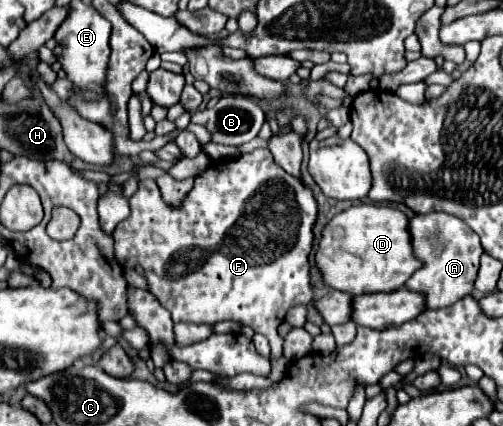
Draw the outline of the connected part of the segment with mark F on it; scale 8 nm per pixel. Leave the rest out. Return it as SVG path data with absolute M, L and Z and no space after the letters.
M254 150L220 162L220 166L212 162L194 178L194 188L178 210L162 204L156 180L140 180L136 194L130 198L130 210L130 216L114 230L114 256L120 266L140 264L144 268L148 292L172 314L174 322L216 324L222 320L238 320L270 340L270 360L282 356L284 338L278 336L278 326L290 308L314 300L308 256L314 244L312 228L318 204L312 190L294 176L288 176L274 162L270 150Z

